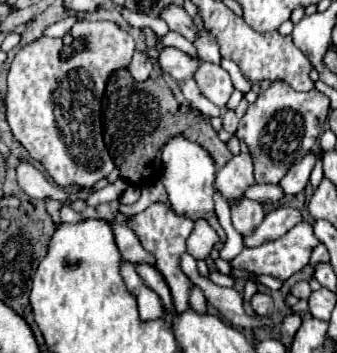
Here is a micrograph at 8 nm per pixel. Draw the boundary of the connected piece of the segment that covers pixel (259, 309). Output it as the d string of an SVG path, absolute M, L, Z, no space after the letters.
M256 292L252 296L252 308L258 316L270 316L272 314L272 298L268 294L262 294L262 292Z

